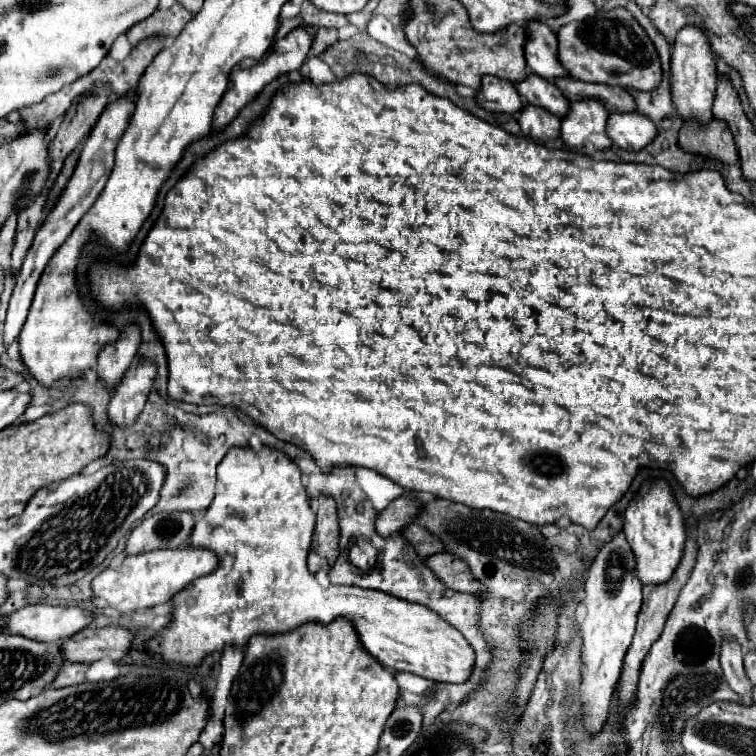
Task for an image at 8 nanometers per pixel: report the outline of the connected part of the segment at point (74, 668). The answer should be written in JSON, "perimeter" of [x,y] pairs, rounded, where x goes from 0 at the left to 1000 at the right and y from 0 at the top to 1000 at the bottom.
{"perimeter":[[[86,878],[78,886],[78,894],[73,894],[73,899],[65,905],[65,910],[83,910],[83,907],[94,907],[94,905],[107,905],[112,899],[112,886],[115,886],[115,878]]]}

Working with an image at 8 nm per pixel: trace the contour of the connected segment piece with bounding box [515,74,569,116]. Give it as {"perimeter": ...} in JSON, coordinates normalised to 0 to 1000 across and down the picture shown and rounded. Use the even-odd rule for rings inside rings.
{"perimeter":[[[700,98],[694,106],[681,108],[681,116],[684,116],[687,127],[692,132],[697,132],[697,138],[716,140],[716,143],[731,148],[734,153],[745,153],[753,143],[753,132],[739,122],[739,116],[734,116],[731,108],[716,103],[710,98]]]}

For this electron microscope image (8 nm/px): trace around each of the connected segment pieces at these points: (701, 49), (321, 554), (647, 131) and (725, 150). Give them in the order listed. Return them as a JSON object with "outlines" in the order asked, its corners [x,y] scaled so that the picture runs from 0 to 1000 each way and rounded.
{"outlines":[[[[906,34],[893,50],[888,71],[888,130],[893,143],[898,143],[898,156],[906,161],[914,153],[925,153],[925,159],[930,159],[933,164],[943,153],[940,146],[943,146],[946,116],[948,116],[948,98],[938,53],[925,37]]],[[[435,656],[422,659],[419,672],[419,693],[414,706],[414,720],[409,728],[406,749],[411,759],[422,754],[435,757],[448,738],[448,693],[446,693],[446,672]]],[[[813,148],[803,159],[803,180],[821,198],[848,198],[866,183],[866,167],[858,156],[840,148]]],[[[946,156],[935,167],[922,167],[917,161],[903,164],[898,175],[898,190],[903,190],[903,201],[938,206],[956,217],[978,214],[975,196],[964,169]]]]}

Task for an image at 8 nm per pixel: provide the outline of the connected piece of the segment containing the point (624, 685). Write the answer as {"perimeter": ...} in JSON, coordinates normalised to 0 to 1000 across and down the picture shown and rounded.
{"perimeter":[[[911,704],[909,706],[909,720],[906,720],[906,730],[903,730],[903,741],[898,743],[898,751],[893,757],[893,762],[888,762],[888,767],[877,770],[877,772],[856,772],[851,778],[851,802],[848,802],[848,810],[845,810],[845,820],[843,820],[843,833],[840,833],[840,841],[837,841],[837,849],[829,860],[829,868],[827,868],[827,881],[824,881],[824,892],[821,892],[821,910],[819,910],[819,923],[821,923],[821,931],[832,931],[835,923],[840,921],[840,910],[843,910],[843,894],[845,894],[845,884],[848,884],[848,876],[851,876],[851,868],[858,862],[861,852],[872,844],[874,833],[877,833],[877,825],[901,783],[901,778],[906,775],[906,767],[911,765],[914,759],[914,751],[919,749],[919,738],[922,738],[922,714],[917,712],[917,706]]]}

